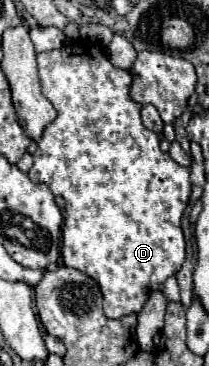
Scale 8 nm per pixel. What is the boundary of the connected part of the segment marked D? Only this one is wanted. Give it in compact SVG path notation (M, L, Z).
M69 41L65 47L69 49L53 49L53 51L45 51L37 55L37 63L39 63L39 79L43 85L43 95L51 101L51 105L57 111L57 117L53 123L49 123L39 139L39 147L33 155L33 167L29 171L29 179L33 183L43 183L51 189L53 195L61 195L65 199L65 221L63 221L63 233L61 233L61 259L63 265L73 267L83 271L85 275L89 275L91 279L95 279L99 283L101 295L103 295L103 313L107 315L107 319L119 319L123 315L131 315L131 313L139 313L143 309L143 305L147 303L147 299L151 297L151 293L161 291L163 283L175 275L183 261L185 261L185 241L183 241L183 231L181 231L181 217L183 211L189 203L189 195L191 195L191 181L189 181L189 169L177 165L169 153L163 153L159 149L159 137L157 133L149 131L143 127L141 123L141 105L133 103L129 99L129 85L131 85L131 75L125 69L117 69L111 65L109 57L105 55L103 47L87 43L87 41Z

